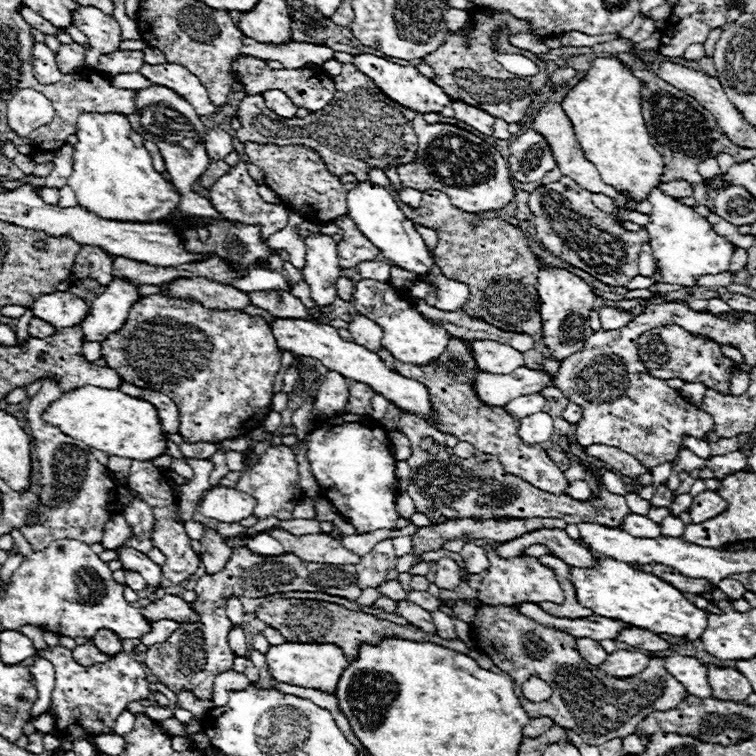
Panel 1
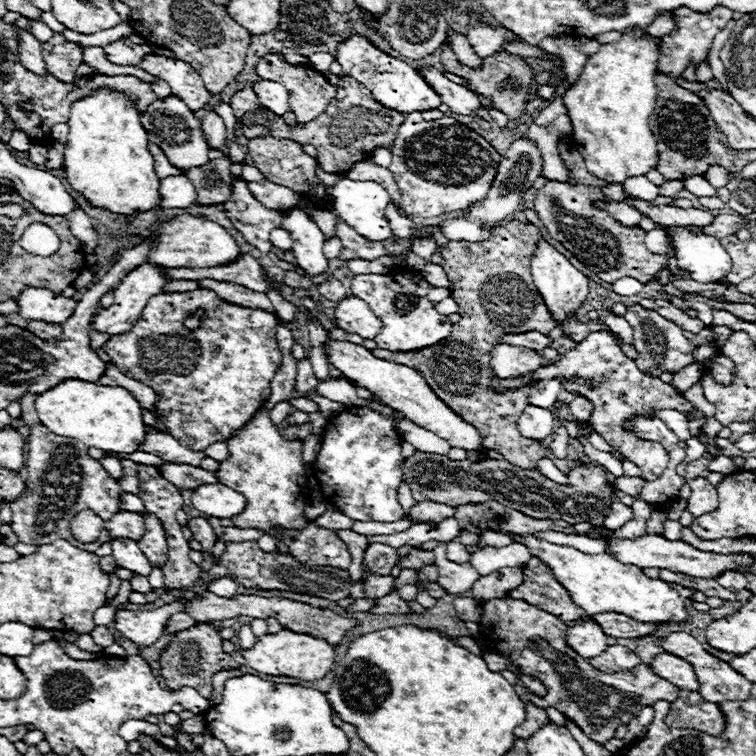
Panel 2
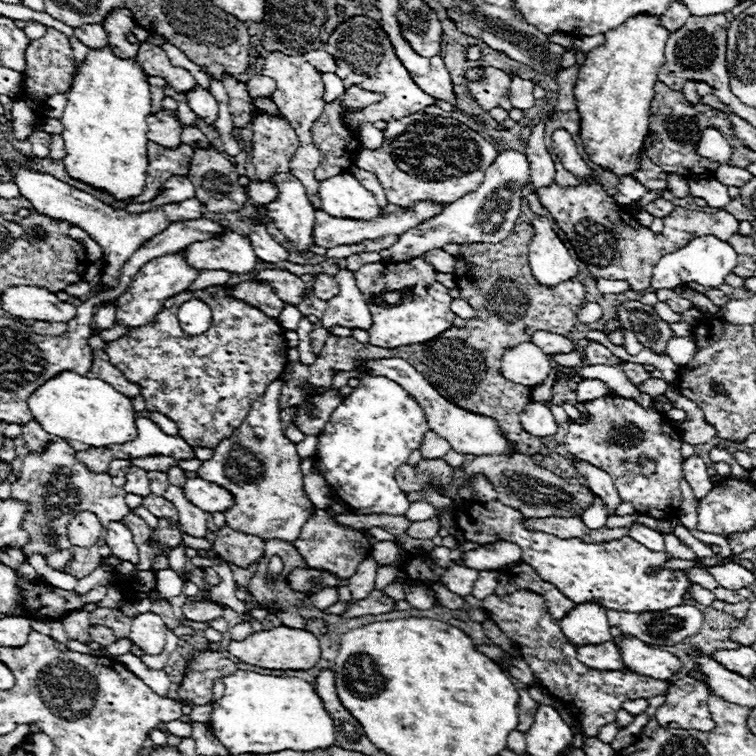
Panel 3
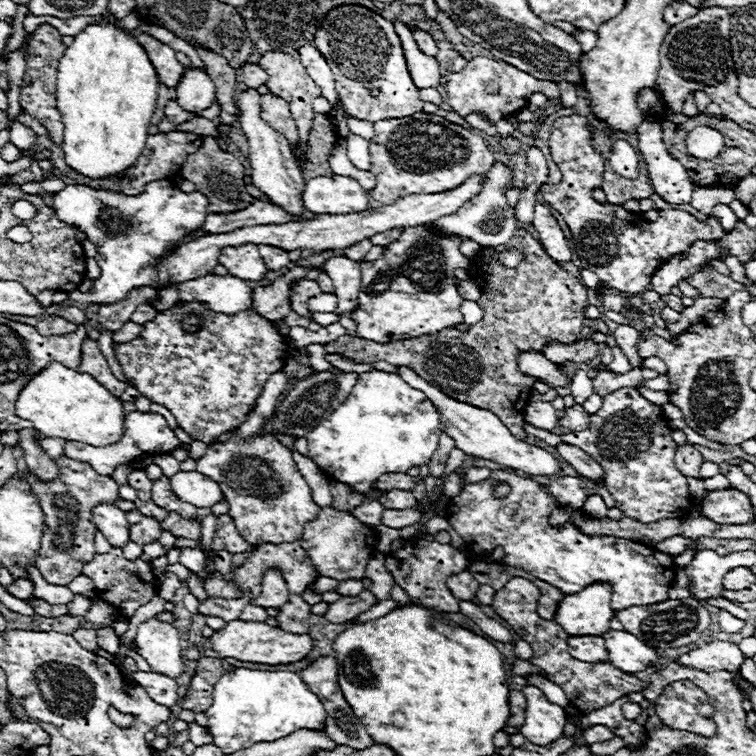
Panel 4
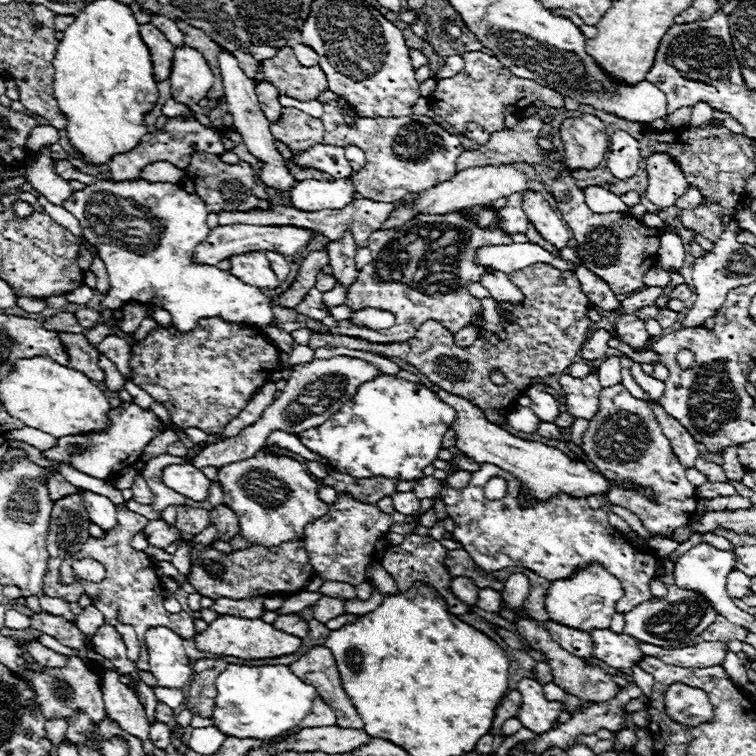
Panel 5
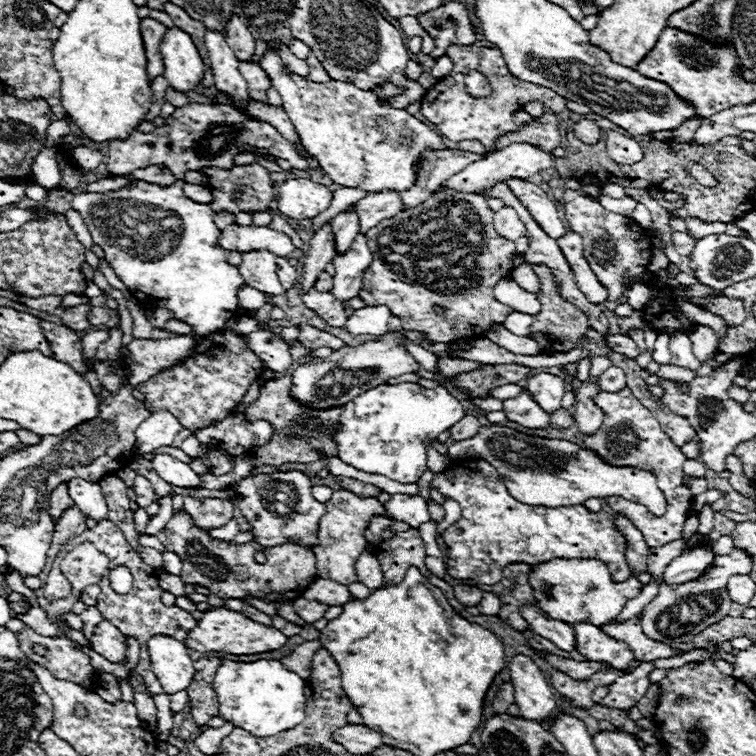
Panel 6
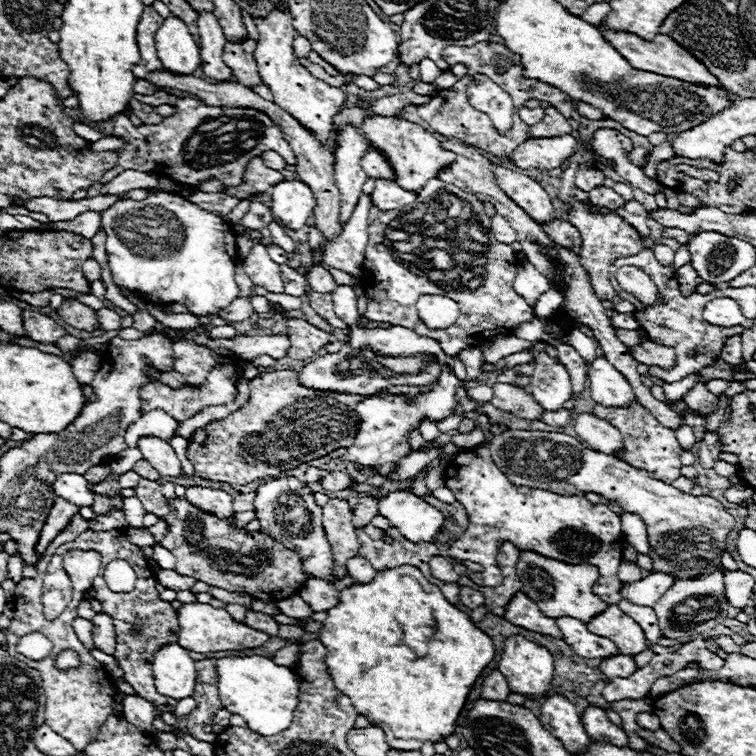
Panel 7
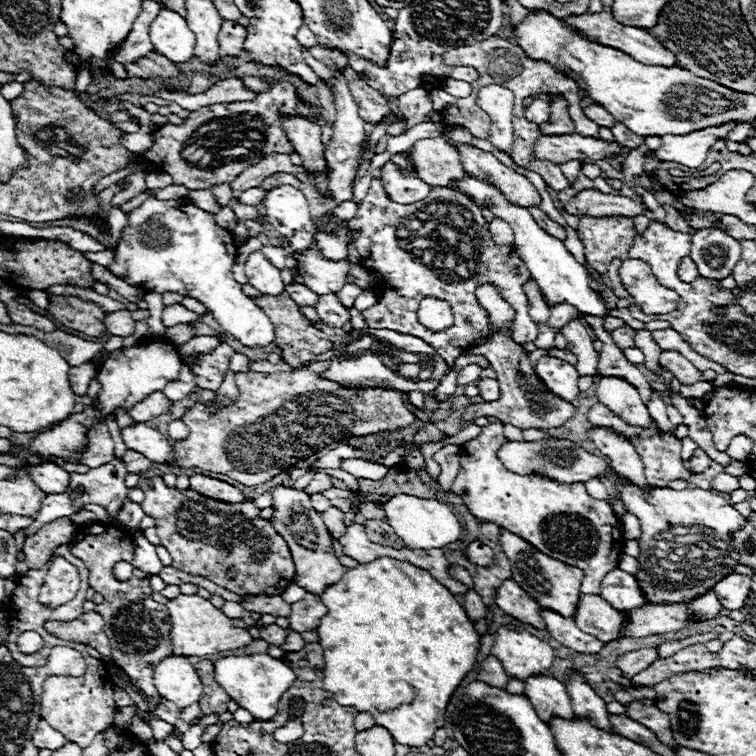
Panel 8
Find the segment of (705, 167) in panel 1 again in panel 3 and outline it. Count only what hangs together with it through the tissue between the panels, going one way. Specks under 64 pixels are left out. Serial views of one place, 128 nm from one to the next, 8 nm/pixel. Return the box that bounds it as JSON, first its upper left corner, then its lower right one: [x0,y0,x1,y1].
[714,164,752,186]

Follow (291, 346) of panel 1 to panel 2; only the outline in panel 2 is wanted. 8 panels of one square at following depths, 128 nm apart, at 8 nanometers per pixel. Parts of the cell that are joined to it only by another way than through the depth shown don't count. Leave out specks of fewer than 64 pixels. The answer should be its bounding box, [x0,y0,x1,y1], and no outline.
[324,340,480,450]

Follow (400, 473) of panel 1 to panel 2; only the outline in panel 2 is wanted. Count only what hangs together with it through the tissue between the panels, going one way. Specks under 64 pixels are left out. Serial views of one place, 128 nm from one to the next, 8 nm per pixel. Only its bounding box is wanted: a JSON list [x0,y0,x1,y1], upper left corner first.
[336,481,416,583]

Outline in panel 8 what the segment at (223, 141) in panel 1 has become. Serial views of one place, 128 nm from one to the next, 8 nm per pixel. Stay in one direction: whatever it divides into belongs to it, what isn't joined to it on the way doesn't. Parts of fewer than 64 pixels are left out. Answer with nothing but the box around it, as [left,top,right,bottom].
[152,8,196,64]

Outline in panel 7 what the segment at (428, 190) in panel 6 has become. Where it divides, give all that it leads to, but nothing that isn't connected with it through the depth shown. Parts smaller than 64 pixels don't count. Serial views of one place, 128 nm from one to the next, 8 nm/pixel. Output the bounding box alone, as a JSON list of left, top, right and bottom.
[360,116,456,194]

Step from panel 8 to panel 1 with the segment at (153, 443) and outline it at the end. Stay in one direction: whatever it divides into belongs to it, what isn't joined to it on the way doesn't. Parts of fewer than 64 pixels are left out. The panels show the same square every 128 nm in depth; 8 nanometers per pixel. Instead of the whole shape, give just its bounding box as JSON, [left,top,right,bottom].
[198,486,258,524]

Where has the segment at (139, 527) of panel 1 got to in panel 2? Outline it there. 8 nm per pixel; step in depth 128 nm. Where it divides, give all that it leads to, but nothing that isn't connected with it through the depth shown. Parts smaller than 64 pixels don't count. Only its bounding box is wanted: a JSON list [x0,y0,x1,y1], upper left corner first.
[138,512,168,566]

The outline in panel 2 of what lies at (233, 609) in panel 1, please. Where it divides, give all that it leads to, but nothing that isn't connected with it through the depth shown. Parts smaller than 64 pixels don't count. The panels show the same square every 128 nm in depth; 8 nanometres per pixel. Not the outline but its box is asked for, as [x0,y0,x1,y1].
[208,580,238,598]

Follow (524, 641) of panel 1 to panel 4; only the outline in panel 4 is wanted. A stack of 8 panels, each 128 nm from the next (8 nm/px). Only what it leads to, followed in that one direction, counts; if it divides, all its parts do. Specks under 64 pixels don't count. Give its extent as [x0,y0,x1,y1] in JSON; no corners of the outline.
[492,578,646,712]

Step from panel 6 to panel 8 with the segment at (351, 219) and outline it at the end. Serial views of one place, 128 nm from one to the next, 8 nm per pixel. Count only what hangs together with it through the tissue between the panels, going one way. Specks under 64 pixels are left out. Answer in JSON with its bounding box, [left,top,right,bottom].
[326,80,366,204]

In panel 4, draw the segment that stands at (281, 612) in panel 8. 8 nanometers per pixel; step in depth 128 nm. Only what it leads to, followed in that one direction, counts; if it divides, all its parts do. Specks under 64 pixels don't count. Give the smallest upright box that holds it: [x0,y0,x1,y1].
[324,590,378,624]

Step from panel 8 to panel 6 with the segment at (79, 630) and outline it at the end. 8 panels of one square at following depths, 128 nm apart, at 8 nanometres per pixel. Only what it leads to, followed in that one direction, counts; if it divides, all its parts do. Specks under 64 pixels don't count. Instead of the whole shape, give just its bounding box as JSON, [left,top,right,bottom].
[92,620,128,664]

